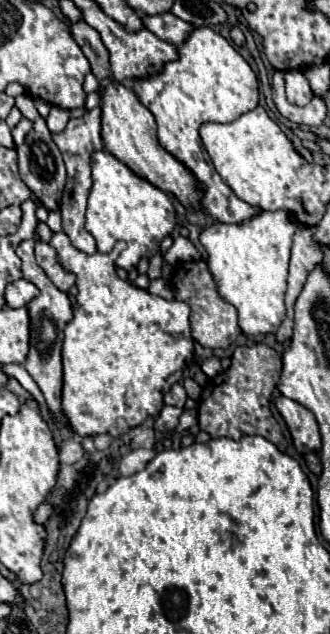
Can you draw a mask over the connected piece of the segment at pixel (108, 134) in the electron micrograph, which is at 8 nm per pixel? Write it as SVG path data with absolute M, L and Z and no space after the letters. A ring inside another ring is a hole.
M108 83L106 87L100 89L102 97L102 141L104 147L116 157L122 159L136 175L142 175L156 187L164 189L170 195L176 195L186 207L194 205L200 201L200 189L198 181L192 177L192 173L176 161L168 151L164 151L156 139L156 121L152 113L140 103L138 95L130 89L124 87L122 83Z

